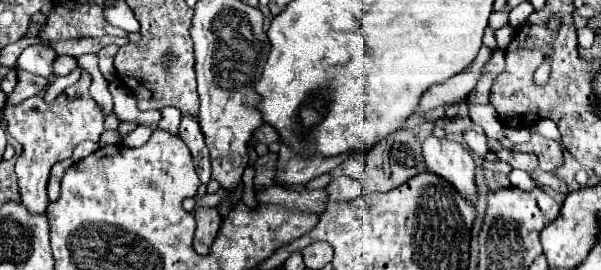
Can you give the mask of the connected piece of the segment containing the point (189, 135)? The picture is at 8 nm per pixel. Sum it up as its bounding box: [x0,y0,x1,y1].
[179,115,211,183]

